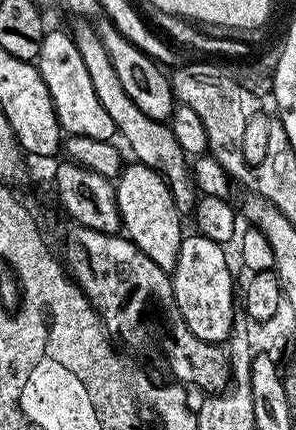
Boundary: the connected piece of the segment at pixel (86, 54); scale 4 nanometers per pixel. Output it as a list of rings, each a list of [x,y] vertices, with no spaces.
[[[80,21],[74,31],[71,30],[71,38],[74,40],[84,65],[88,70],[88,75],[92,80],[93,91],[96,97],[99,97],[101,105],[107,110],[112,118],[113,125],[117,134],[128,143],[132,156],[137,162],[152,168],[162,175],[169,185],[170,192],[173,195],[173,201],[177,206],[179,214],[189,214],[194,208],[198,199],[198,191],[190,168],[190,163],[186,153],[180,149],[180,145],[173,137],[169,124],[148,118],[146,114],[136,108],[132,99],[124,92],[120,79],[116,76],[116,71],[108,60],[107,50],[104,49],[103,42],[100,41],[98,30],[88,21]]]

